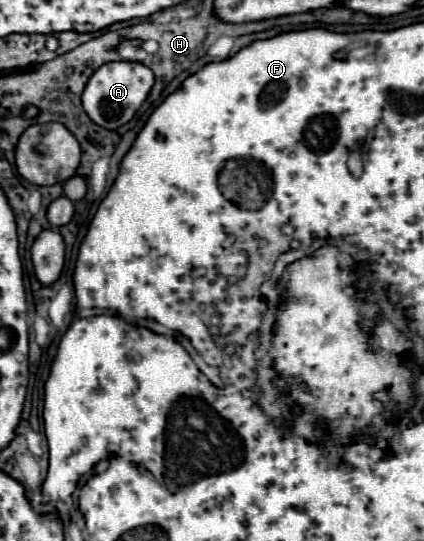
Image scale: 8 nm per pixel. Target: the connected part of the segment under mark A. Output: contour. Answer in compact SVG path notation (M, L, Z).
M129 61L107 63L107 65L101 65L89 77L85 91L81 95L83 109L97 125L105 129L117 129L127 121L131 121L131 117L137 113L141 103L147 99L151 87L153 87L153 71L143 63L129 63Z

